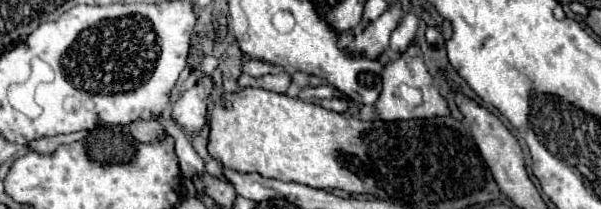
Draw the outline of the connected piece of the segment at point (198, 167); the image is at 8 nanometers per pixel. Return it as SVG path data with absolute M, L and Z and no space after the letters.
M157 114L157 118L153 118L153 120L157 120L161 126L165 126L165 130L175 138L175 150L177 150L177 156L179 156L179 166L181 166L183 176L189 178L189 180L195 178L195 176L201 176L205 162L199 158L199 154L195 152L191 142L185 138L181 128L171 124L169 120L165 120L161 114Z

